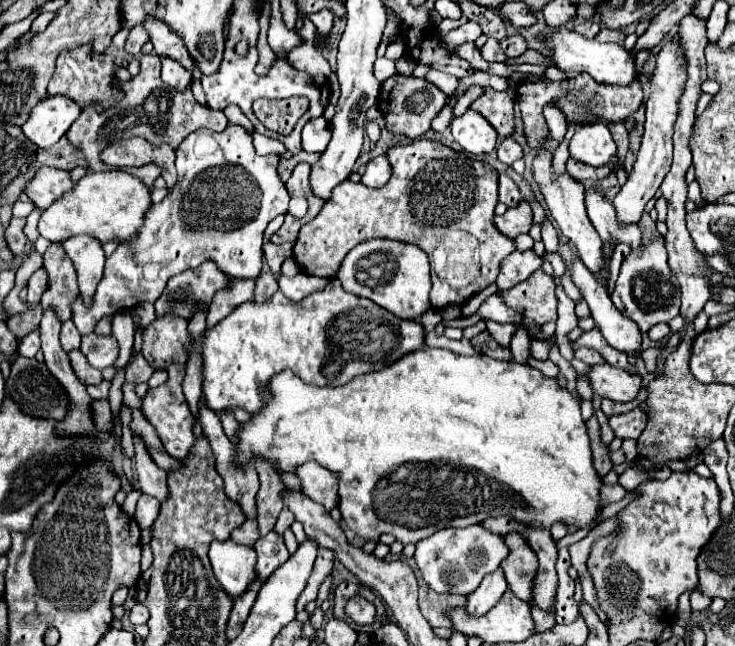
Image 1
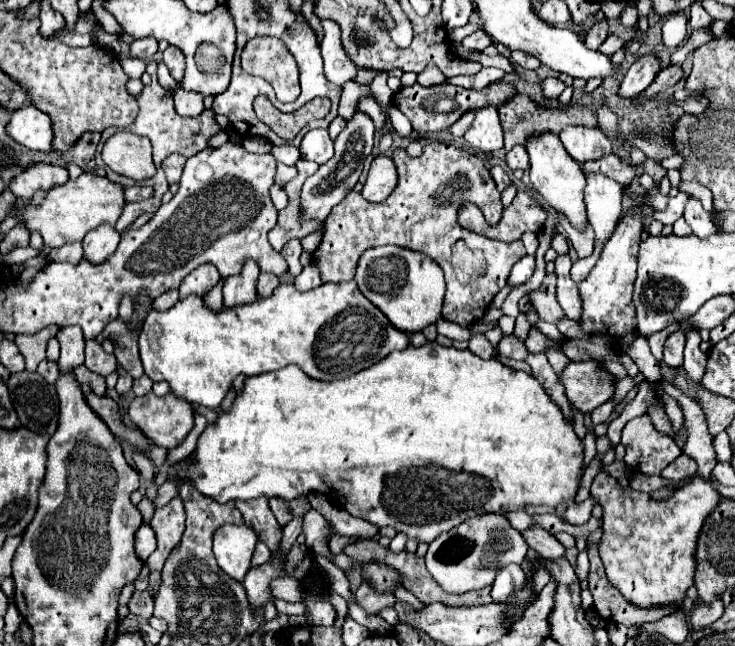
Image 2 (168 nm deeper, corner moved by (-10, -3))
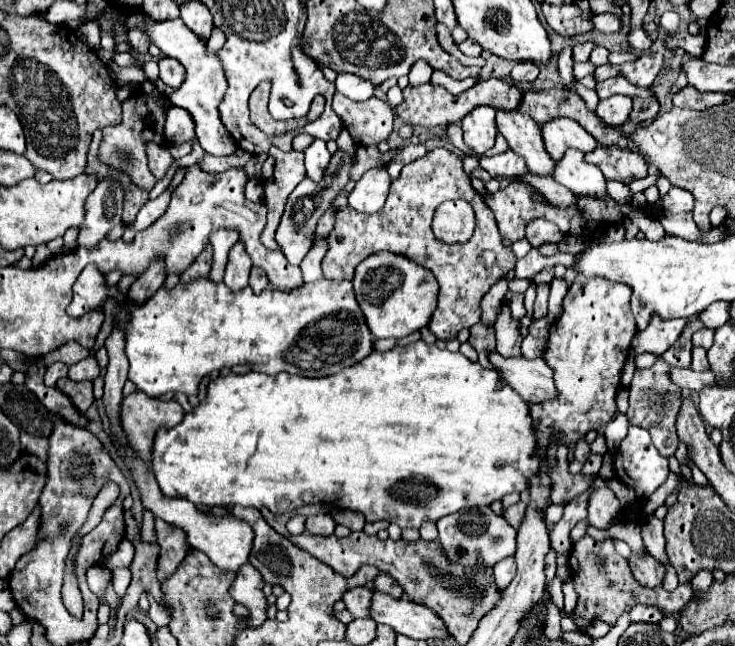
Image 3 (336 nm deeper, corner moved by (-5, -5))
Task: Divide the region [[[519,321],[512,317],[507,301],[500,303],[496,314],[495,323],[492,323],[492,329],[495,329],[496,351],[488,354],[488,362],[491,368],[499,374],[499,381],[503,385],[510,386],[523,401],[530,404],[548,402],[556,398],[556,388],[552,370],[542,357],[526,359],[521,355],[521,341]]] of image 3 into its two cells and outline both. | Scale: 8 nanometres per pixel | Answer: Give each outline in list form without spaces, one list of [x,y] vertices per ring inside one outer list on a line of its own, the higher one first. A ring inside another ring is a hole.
[[[507,301],[500,303],[496,314],[495,323],[492,323],[492,329],[495,329],[496,352],[506,357],[522,357],[519,321],[512,317]]]
[[[491,351],[488,362],[499,374],[499,381],[515,390],[523,401],[534,404],[556,398],[554,375],[542,357],[506,357]]]

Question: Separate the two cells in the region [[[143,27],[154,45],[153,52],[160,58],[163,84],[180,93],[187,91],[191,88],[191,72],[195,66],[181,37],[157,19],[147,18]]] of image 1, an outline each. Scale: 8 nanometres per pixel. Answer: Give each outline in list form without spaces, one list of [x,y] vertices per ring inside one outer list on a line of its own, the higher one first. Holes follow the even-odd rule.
[[[147,18],[143,25],[147,31],[147,35],[150,36],[152,45],[154,45],[153,52],[159,56],[159,58],[169,58],[173,61],[177,61],[184,69],[192,72],[195,68],[194,60],[190,58],[190,53],[183,45],[181,37],[173,33],[173,30],[168,28],[163,21],[157,21],[157,19]]]
[[[161,58],[160,66],[163,84],[166,84],[168,88],[180,93],[191,88],[191,72],[177,64],[177,61]]]

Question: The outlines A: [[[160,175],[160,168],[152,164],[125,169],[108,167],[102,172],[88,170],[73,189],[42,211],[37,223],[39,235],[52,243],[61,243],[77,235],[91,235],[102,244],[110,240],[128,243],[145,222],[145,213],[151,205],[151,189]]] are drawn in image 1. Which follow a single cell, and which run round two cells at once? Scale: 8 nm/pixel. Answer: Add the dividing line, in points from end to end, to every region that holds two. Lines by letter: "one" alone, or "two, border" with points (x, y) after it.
A: two, border (123, 169), (135, 176), (150, 190)

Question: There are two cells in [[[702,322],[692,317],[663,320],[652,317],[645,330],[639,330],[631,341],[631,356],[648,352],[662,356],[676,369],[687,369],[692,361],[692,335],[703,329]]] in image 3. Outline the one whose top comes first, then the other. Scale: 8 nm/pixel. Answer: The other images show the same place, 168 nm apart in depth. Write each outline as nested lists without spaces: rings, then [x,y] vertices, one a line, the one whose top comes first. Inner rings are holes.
[[[658,316],[652,317],[645,330],[639,330],[631,341],[631,356],[648,352],[662,356],[679,338],[685,325],[692,322],[692,317],[663,320]]]
[[[692,319],[685,325],[683,332],[681,332],[679,338],[676,339],[674,345],[670,346],[664,354],[662,354],[663,360],[676,369],[687,369],[691,366],[692,361],[692,335],[699,329],[703,329],[702,322],[698,319]]]

